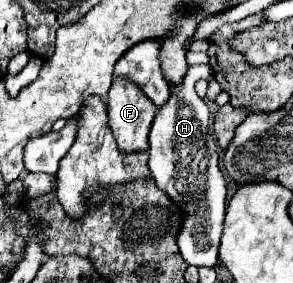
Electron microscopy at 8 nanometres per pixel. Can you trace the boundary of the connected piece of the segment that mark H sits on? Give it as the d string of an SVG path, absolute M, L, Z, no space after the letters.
M209 64L192 65L180 83L170 85L168 101L158 109L150 129L148 167L156 185L186 213L182 233L178 233L178 247L188 265L216 267L218 245L226 209L226 183L218 167L218 145L208 125L208 107L196 95L194 83L198 79L212 79Z

